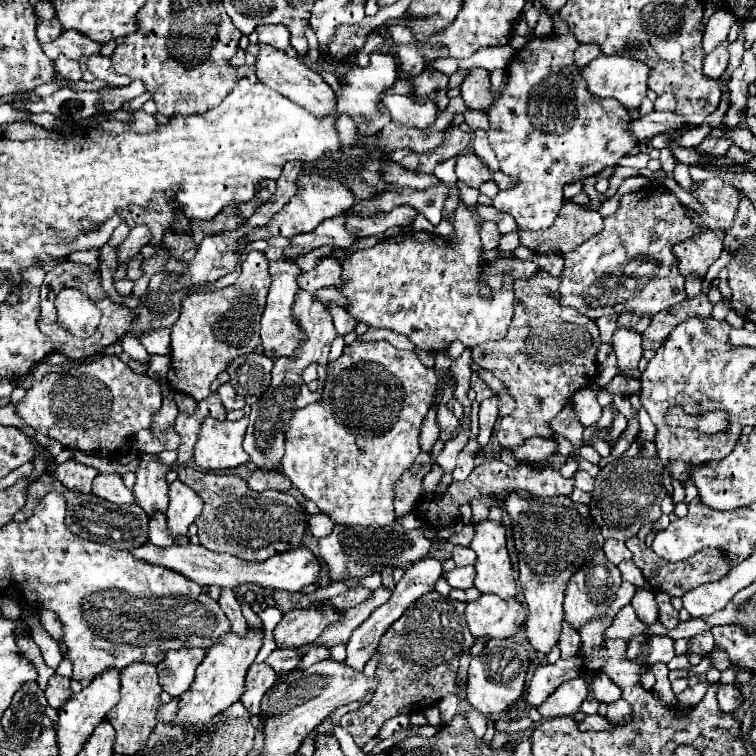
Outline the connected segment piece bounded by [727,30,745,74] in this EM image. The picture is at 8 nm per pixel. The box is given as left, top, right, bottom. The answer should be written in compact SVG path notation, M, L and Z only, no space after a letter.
M741 30L739 40L733 42L733 44L729 44L729 66L727 66L729 74L733 74L733 70L739 68L743 54L745 54L745 48L743 48L743 30Z

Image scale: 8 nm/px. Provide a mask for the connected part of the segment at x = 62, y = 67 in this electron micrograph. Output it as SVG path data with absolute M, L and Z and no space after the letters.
M59 56L55 60L55 68L57 68L57 74L67 78L67 80L81 80L81 68L79 68L79 62L73 62L65 56Z

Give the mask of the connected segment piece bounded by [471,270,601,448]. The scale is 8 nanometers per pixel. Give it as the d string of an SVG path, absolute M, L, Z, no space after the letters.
M541 270L541 276L533 276L533 280L515 280L515 314L509 324L509 332L503 340L493 342L493 344L481 344L473 348L473 360L479 364L479 368L493 372L509 390L509 394L515 398L517 408L509 416L501 418L499 430L497 430L497 440L503 448L519 448L525 444L525 440L533 436L541 438L551 438L551 420L561 412L565 406L565 400L581 390L587 388L595 382L597 378L597 348L601 346L601 336L597 324L581 316L575 308L571 306L561 306L559 302L559 278L545 276Z

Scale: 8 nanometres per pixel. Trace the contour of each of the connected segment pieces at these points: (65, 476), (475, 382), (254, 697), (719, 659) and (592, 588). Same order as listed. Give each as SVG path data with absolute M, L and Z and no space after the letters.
M67 460L67 462L57 466L57 470L53 472L53 478L61 480L69 490L77 490L77 492L89 494L93 478L97 474L99 472L95 468L91 468L91 466L85 466L85 464L75 462L75 460Z
M473 372L471 374L471 388L477 392L477 400L481 402L481 400L485 400L485 398L489 398L489 396L493 396L493 392L491 392L491 388L479 378L479 374L477 372Z
M253 664L245 676L245 692L241 696L241 704L251 714L259 714L261 700L275 680L277 674L273 672L273 668L267 668L267 664Z
M716 646L710 653L712 665L719 671L724 671L731 666L731 662L725 651Z
M603 552L597 554L593 558L593 562L585 564L583 568L579 568L571 576L571 580L567 584L567 594L565 594L565 602L563 602L565 622L571 624L571 628L579 630L589 620L597 620L597 618L607 616L607 608L615 600L615 594L617 594L619 586L621 586L621 572L619 572L619 568L609 564L609 560L605 560Z

